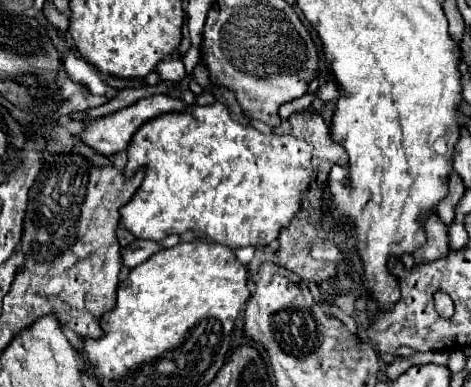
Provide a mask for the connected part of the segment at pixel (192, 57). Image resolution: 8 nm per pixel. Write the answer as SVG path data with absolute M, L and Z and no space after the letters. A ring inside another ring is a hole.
M191 46L189 50L187 50L187 54L185 54L185 58L183 58L183 62L185 62L185 68L187 68L187 74L191 74L193 72L193 68L195 68L195 64L199 64L199 48L195 48L195 46Z

